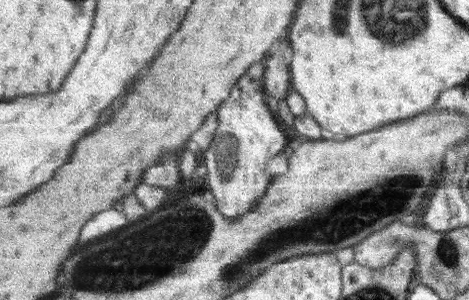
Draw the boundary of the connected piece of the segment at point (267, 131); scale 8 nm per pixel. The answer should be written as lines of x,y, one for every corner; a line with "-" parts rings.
245,75
233,87
231,97
229,97
218,108
219,128
215,133
212,145
209,150
204,151
204,162
207,168
208,187
216,198
216,205
220,211
229,219
235,220
248,212
251,212
256,204
265,196
267,189
271,186
271,172
267,168
267,164
271,162
273,154
285,152
283,148
287,147
287,142
295,142
296,140
287,140
286,132
283,132
284,126
279,126
275,122
274,112
267,108
263,96
263,86
259,84
259,80
255,82
251,76

